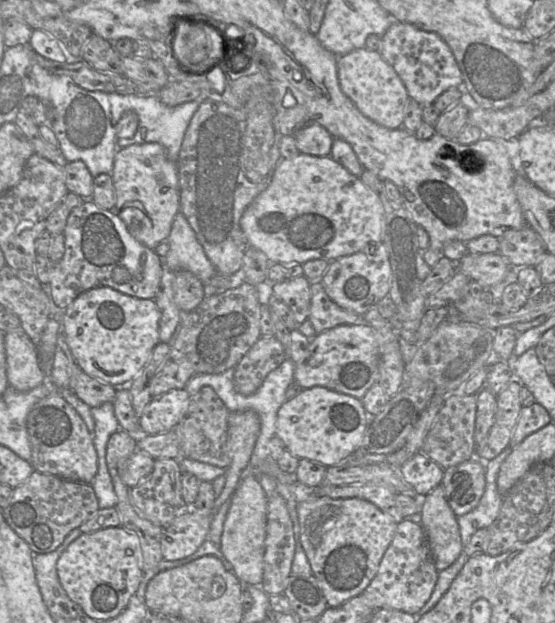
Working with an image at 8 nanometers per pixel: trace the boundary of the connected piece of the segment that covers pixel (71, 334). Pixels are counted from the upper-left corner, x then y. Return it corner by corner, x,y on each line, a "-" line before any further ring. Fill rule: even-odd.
99,286
80,294
64,310
62,333
80,369
115,388
127,387
149,362
159,340
160,312
153,299
140,299

